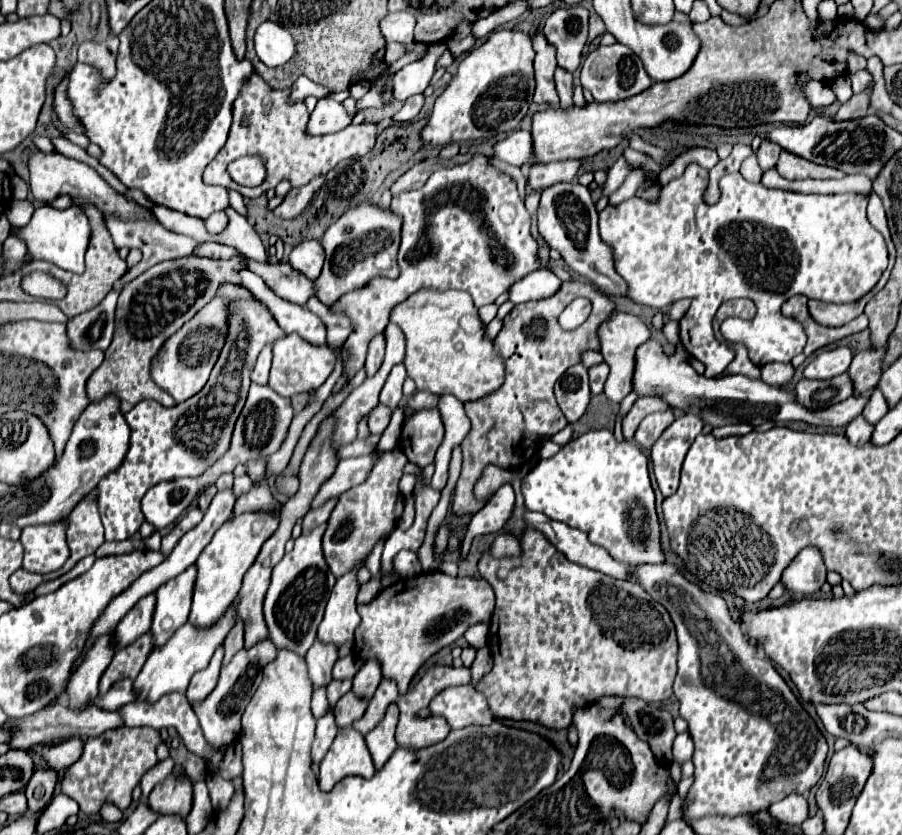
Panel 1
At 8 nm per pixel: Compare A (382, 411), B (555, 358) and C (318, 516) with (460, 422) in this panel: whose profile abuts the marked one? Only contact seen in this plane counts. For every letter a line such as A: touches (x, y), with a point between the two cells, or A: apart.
A: apart
B: touches (470, 423)
C: apart

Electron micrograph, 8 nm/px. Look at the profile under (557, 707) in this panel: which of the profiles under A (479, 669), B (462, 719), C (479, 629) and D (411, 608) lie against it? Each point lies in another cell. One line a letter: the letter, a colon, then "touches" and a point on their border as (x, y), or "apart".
A: touches (492, 665)
B: touches (486, 701)
C: touches (489, 635)
D: touches (494, 595)

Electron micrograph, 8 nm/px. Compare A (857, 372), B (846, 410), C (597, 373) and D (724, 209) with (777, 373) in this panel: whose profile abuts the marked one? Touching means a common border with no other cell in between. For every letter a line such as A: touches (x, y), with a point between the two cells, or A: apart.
A: apart
B: touches (770, 384)
C: apart
D: touches (775, 361)

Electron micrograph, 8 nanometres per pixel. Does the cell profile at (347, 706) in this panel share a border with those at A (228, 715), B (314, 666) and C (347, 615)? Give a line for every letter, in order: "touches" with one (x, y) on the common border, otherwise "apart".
A: apart
B: apart
C: apart

